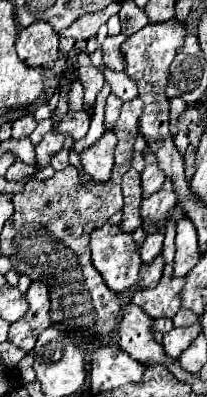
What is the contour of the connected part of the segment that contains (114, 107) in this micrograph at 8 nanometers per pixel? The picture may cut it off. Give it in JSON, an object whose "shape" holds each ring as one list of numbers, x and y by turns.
{"shape":[[111,93,109,97,107,97,107,107,105,107,105,127,113,127,115,125,115,121,117,121,117,117,119,117,119,111,121,111,121,99,115,95,115,93]]}

